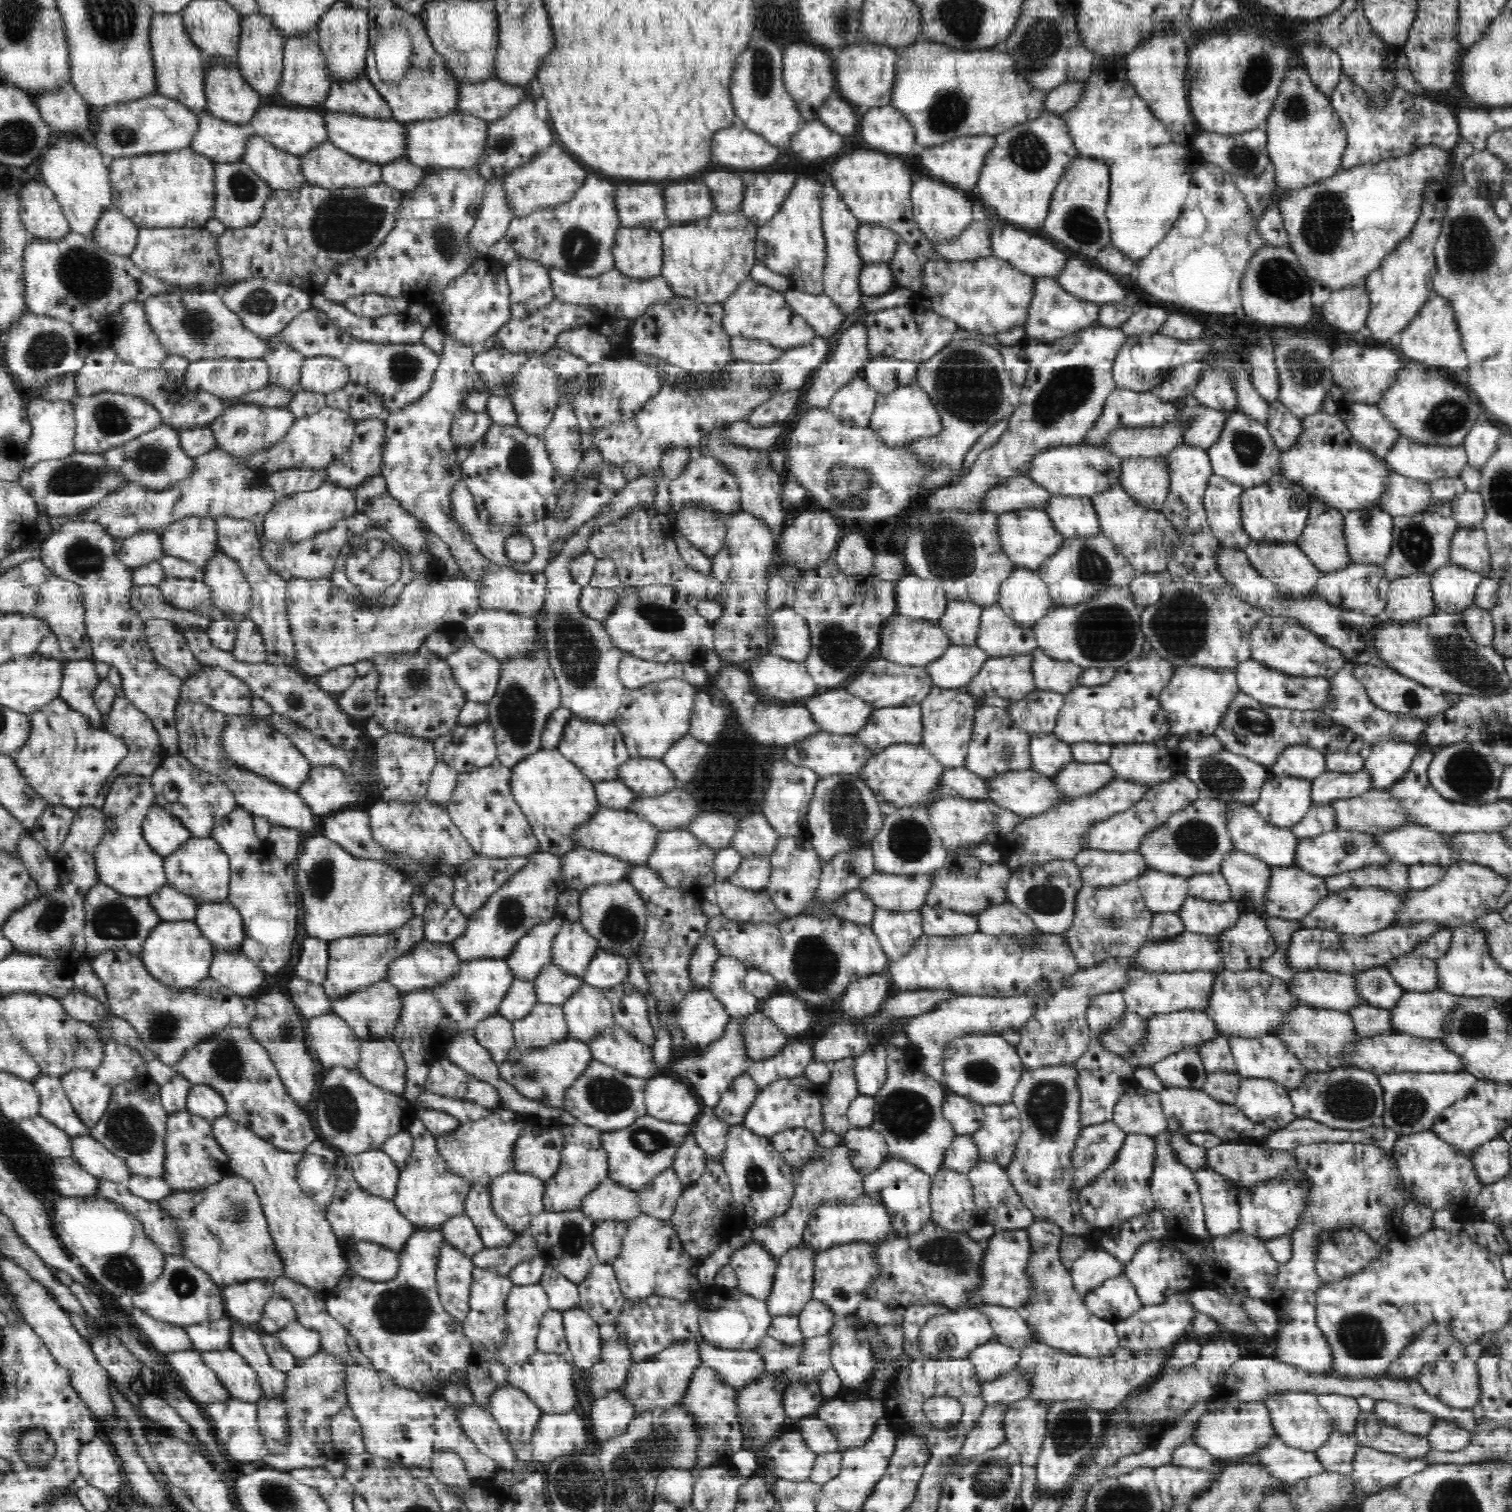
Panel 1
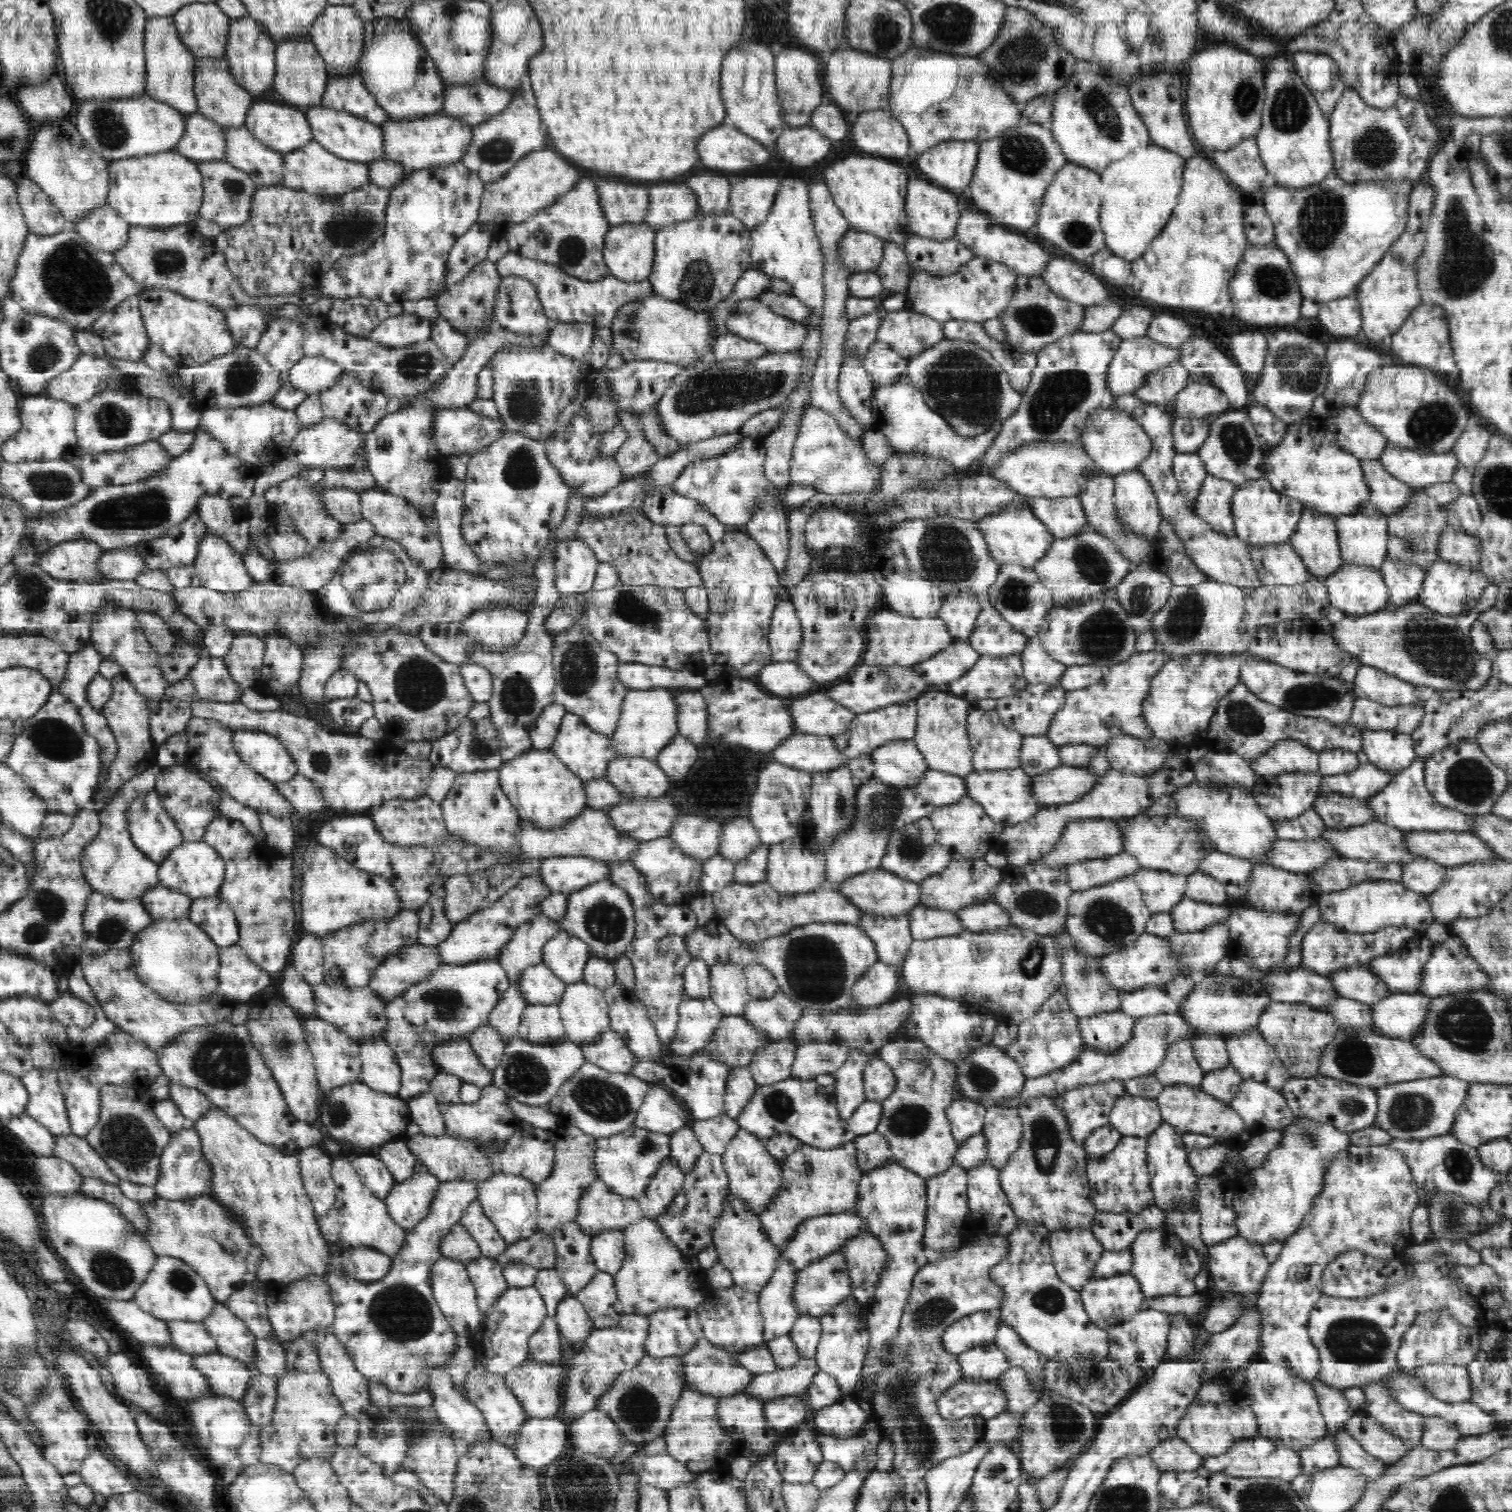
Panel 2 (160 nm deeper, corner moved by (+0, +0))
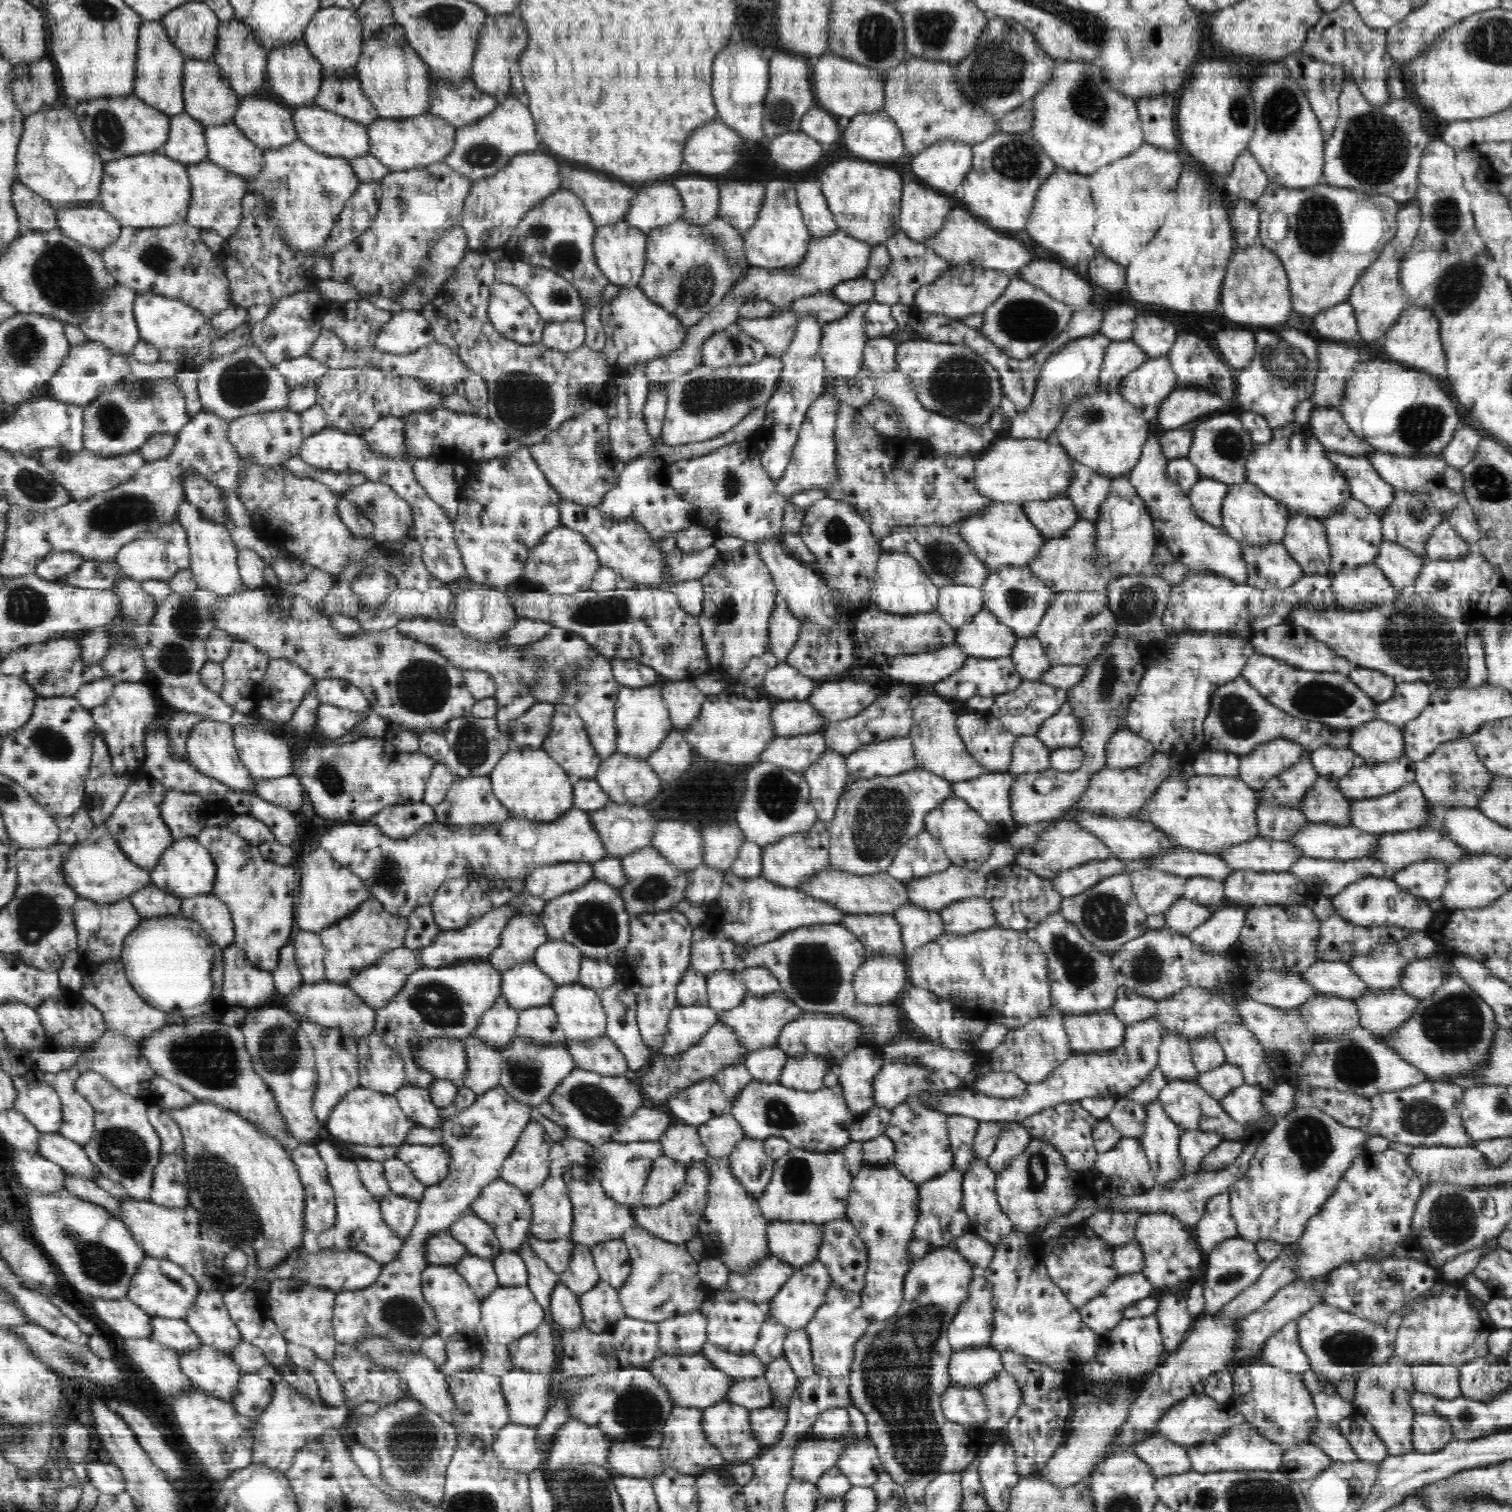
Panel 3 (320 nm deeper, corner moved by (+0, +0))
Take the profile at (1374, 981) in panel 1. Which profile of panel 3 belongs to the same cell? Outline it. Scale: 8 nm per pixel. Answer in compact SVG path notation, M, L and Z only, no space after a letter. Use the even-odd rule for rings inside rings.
M1318 960L1301 973L1306 984L1314 987L1318 995L1359 999L1370 988L1350 968L1347 962L1328 962Z

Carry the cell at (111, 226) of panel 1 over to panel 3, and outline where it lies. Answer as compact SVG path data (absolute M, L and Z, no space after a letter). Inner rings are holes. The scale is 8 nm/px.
M99 204L66 206L57 210L57 228L72 240L96 250L118 240L123 226Z

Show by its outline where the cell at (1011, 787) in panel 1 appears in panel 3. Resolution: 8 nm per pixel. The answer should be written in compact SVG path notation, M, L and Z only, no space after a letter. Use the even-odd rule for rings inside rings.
M1007 772L987 773L956 782L952 788L954 797L966 800L970 808L987 822L995 839L1008 839L1017 828L1010 805L1014 777Z

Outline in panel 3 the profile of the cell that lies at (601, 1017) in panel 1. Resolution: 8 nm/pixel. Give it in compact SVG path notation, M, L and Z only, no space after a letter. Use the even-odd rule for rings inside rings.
M580 982L560 985L554 991L550 1005L557 1014L558 1022L561 1024L566 1040L570 1042L590 1042L606 1036L607 1014L599 995L599 991L582 985Z

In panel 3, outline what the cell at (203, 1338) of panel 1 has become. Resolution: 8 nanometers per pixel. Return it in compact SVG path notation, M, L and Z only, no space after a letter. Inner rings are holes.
M152 1317L152 1340L179 1352L188 1351L201 1344L198 1335L184 1319Z

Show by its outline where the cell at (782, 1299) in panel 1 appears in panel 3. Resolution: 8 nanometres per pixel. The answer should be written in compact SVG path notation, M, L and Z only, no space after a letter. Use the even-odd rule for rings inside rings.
M770 1317L766 1318L752 1353L767 1367L770 1362L774 1362L783 1354L783 1344L787 1334L786 1327L774 1323Z

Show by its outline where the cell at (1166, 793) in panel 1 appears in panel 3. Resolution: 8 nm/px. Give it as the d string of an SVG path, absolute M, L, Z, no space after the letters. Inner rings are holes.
M1055 820L1052 826L1046 828L1038 836L1038 840L1026 848L1020 849L1015 854L1014 863L1022 868L1030 869L1036 876L1052 878L1059 872L1077 867L1094 860L1104 860L1109 858L1111 852L1098 837L1080 828L1078 822L1073 820Z

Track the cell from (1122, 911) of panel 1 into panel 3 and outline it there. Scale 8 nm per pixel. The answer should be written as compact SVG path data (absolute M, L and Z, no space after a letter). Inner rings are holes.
M1120 873L1102 879L1093 887L1087 888L1084 892L1074 897L1064 897L1062 900L1060 912L1069 923L1078 927L1078 930L1088 942L1094 947L1109 954L1115 953L1123 944L1130 942L1142 936L1149 928L1145 923L1147 915L1139 906L1138 900L1134 894L1129 873Z

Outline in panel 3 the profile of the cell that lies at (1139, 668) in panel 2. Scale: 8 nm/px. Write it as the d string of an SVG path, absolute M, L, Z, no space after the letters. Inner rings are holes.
M1069 702L1064 703L1054 716L1050 716L1046 719L1041 727L1037 730L1036 736L1051 749L1064 748L1064 747L1076 747L1078 746L1080 739L1083 737L1082 720L1072 712L1072 707Z

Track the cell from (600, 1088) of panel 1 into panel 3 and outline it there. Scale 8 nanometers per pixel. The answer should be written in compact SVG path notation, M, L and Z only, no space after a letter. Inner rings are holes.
M575 1068L537 1109L542 1116L558 1123L567 1136L585 1140L598 1147L610 1141L610 1137L634 1111L644 1106L645 1099L637 1078L630 1080L625 1075L604 1076L594 1071Z

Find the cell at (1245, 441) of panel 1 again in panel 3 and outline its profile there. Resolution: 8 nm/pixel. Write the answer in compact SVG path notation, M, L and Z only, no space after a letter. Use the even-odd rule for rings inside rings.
M1217 412L1196 425L1187 456L1202 477L1237 485L1245 481L1245 464L1252 450L1254 443L1243 422L1232 414Z

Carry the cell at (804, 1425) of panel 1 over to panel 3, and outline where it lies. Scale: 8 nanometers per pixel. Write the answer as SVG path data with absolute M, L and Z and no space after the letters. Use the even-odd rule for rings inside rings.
M869 1435L862 1442L852 1442L840 1456L838 1468L849 1478L851 1486L870 1488L883 1468L877 1448Z

